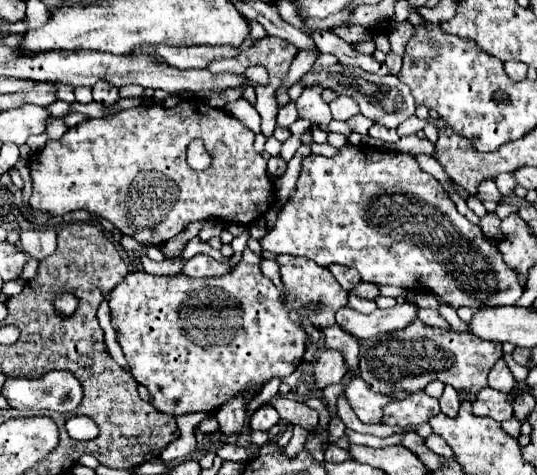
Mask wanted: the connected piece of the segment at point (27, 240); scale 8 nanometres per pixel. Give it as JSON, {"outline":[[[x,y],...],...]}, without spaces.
{"outline":[[[54,228],[26,230],[26,232],[22,232],[20,246],[28,256],[32,256],[36,260],[44,260],[56,250],[56,230]]]}

